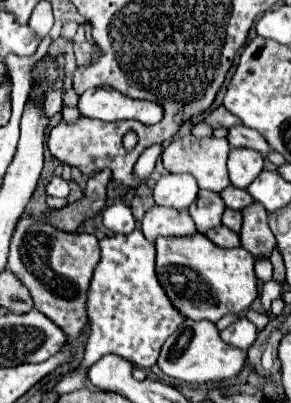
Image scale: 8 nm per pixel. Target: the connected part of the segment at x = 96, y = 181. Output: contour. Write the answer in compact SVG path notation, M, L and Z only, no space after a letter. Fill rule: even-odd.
M100 170L98 174L94 174L92 178L88 178L88 184L86 184L86 190L84 190L84 196L72 204L66 204L64 208L56 210L56 208L50 208L44 212L44 220L54 226L54 228L60 228L62 232L74 232L78 230L78 226L100 214L104 204L106 204L106 186L112 178L112 172L110 170Z

